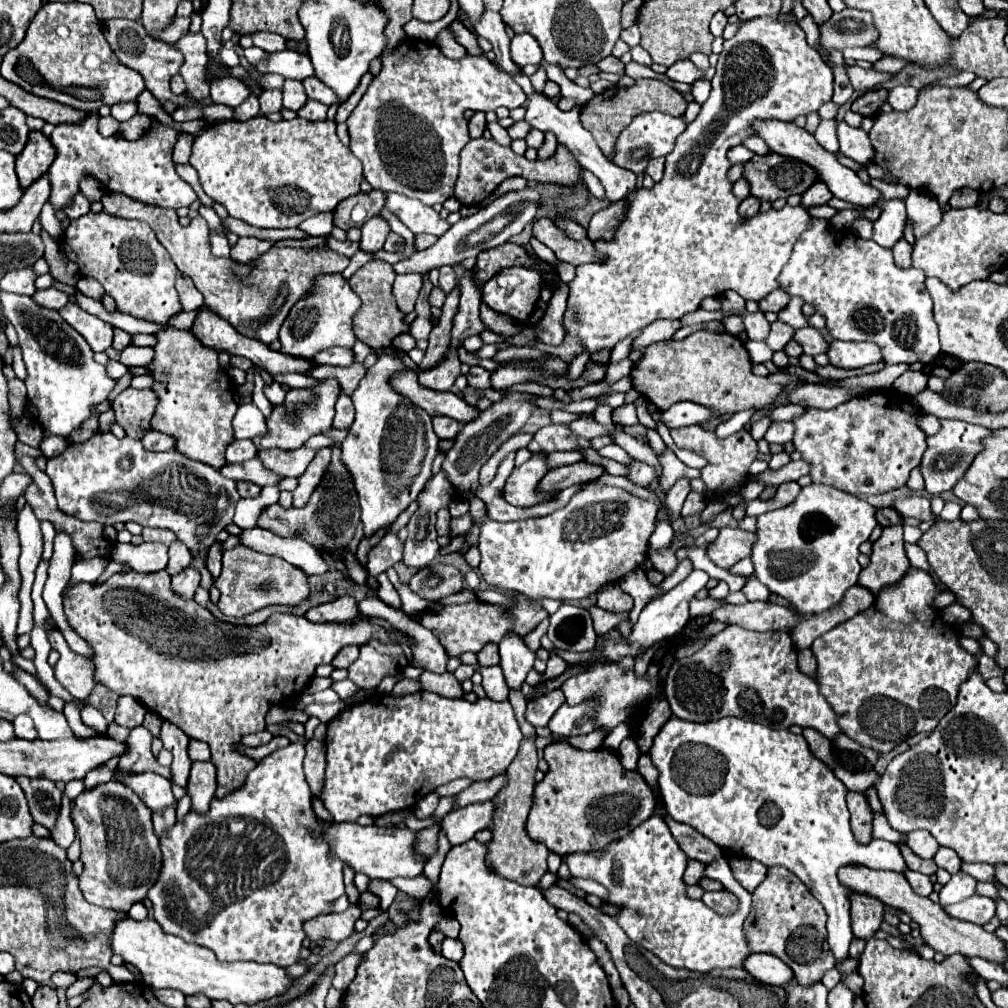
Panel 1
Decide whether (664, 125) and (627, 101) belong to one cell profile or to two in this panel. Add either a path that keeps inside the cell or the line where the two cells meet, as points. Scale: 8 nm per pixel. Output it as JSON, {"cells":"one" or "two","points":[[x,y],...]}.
{"cells":"two","points":[[612,161],[617,139],[634,121],[634,118],[640,117],[640,114],[658,111],[673,117],[683,117]]}

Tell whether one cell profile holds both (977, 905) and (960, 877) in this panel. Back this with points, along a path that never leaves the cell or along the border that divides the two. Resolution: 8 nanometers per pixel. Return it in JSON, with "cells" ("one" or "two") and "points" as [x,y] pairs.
{"cells":"two","points":[[943,907],[949,906],[950,904],[955,904],[956,902],[967,900],[968,898],[971,898],[975,893],[977,893]]}

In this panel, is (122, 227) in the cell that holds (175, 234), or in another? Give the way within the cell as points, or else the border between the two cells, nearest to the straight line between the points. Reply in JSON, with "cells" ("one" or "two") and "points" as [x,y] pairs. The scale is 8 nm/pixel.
{"cells":"two","points":[[103,211],[112,216],[144,221],[153,230],[158,242],[164,245],[179,271]]}

